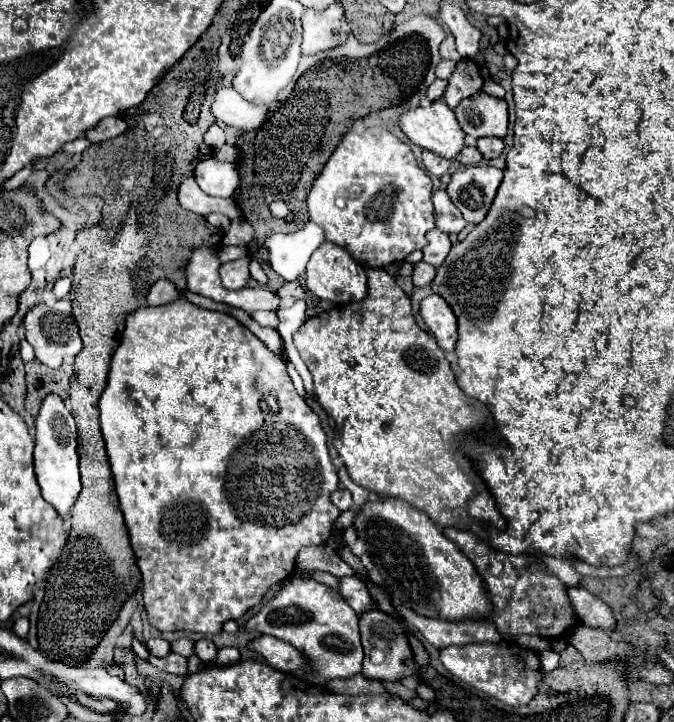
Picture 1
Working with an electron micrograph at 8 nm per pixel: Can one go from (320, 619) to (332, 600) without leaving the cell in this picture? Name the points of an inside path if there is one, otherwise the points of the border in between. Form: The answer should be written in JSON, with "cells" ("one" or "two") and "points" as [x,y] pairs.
{"cells":"one","points":[[326,610]]}

